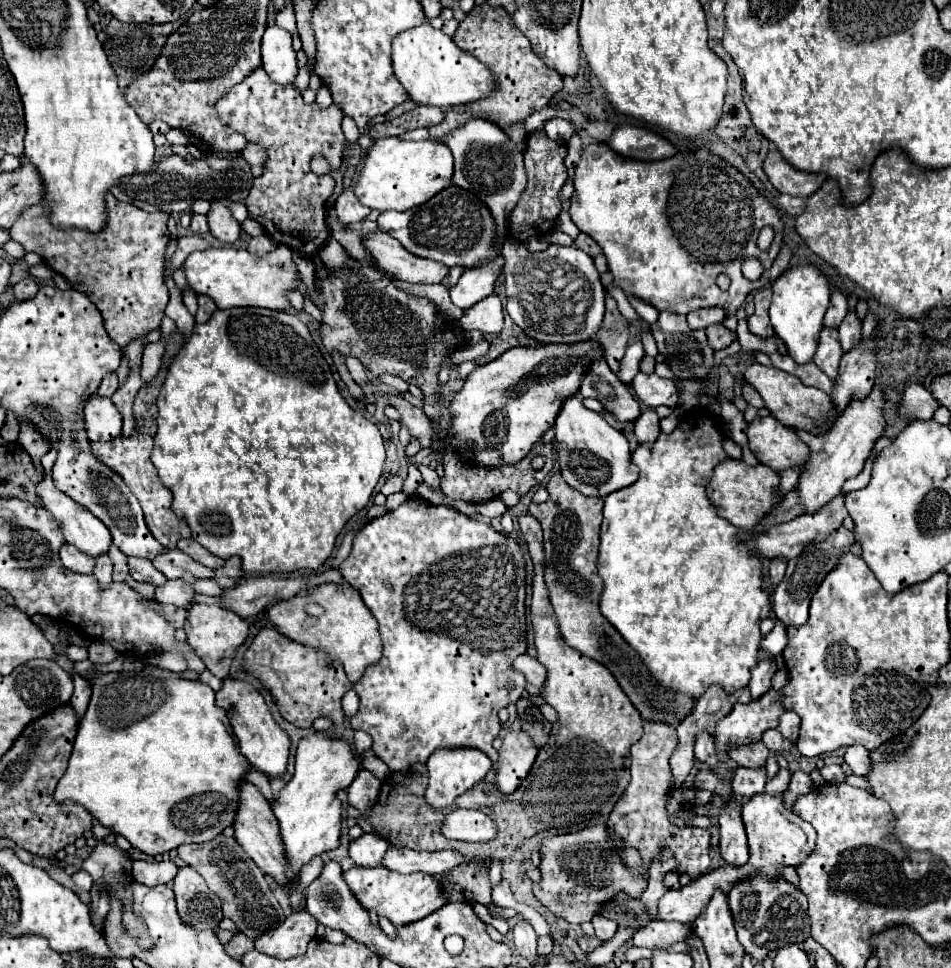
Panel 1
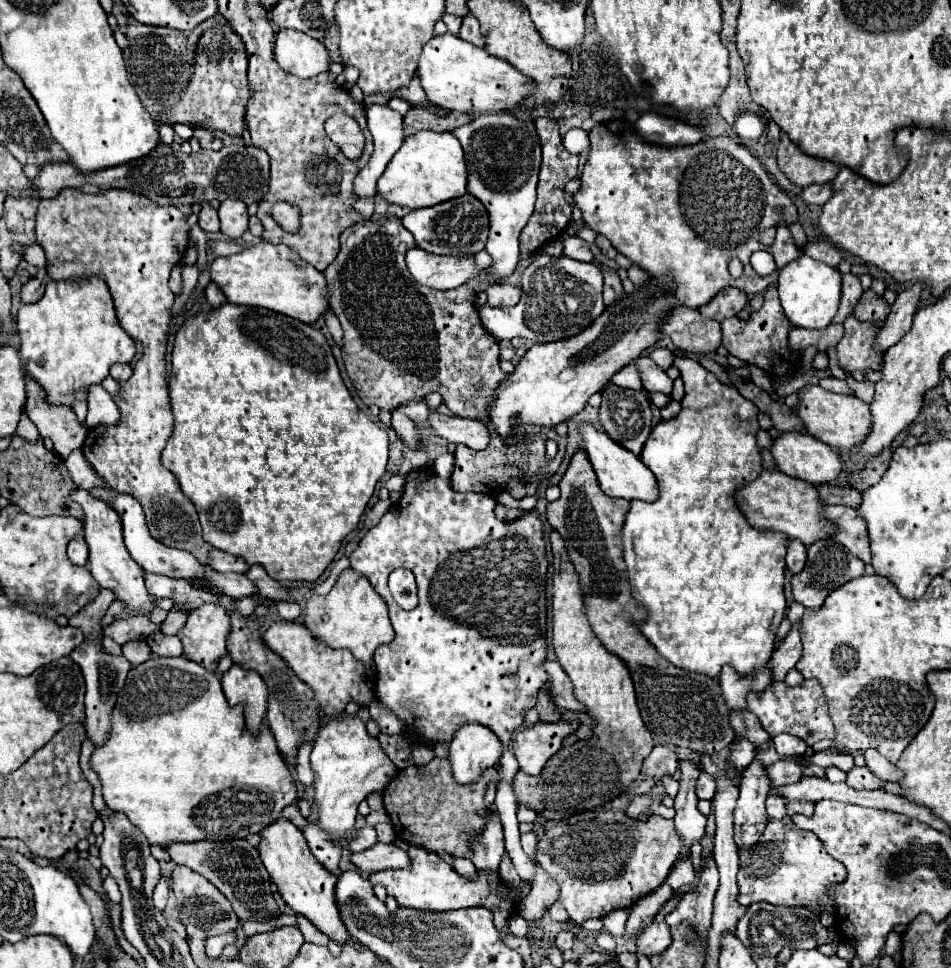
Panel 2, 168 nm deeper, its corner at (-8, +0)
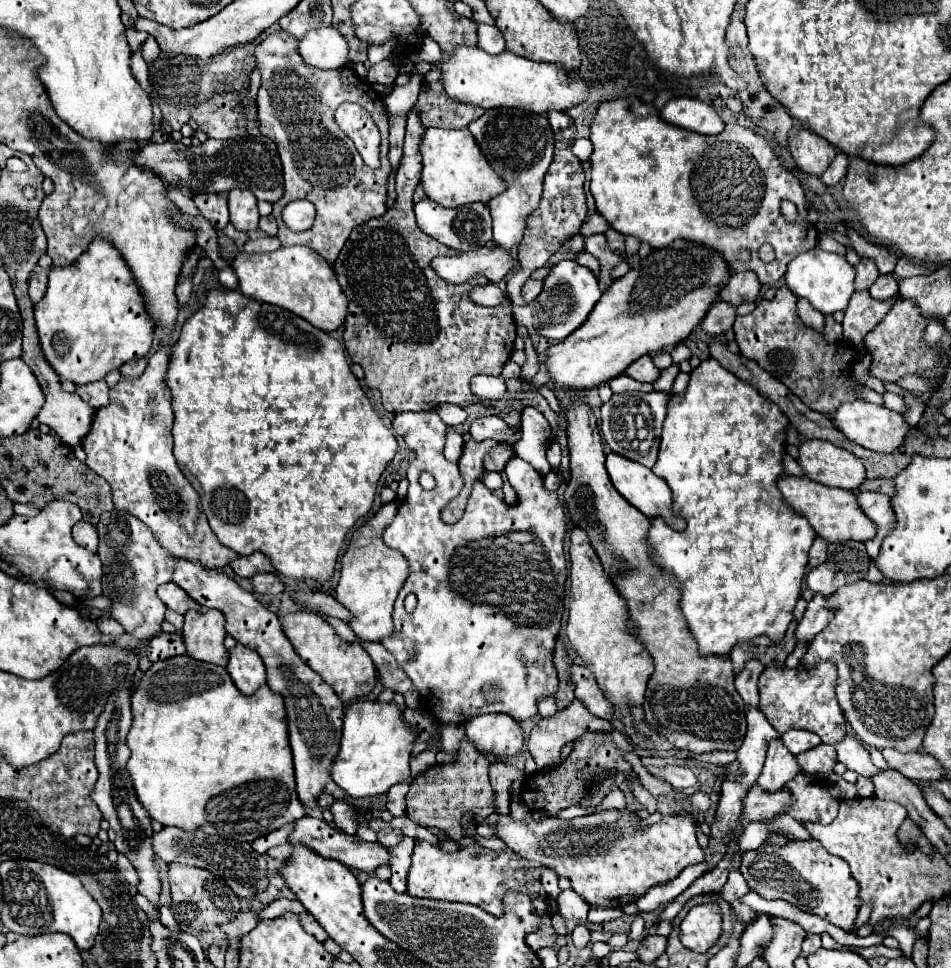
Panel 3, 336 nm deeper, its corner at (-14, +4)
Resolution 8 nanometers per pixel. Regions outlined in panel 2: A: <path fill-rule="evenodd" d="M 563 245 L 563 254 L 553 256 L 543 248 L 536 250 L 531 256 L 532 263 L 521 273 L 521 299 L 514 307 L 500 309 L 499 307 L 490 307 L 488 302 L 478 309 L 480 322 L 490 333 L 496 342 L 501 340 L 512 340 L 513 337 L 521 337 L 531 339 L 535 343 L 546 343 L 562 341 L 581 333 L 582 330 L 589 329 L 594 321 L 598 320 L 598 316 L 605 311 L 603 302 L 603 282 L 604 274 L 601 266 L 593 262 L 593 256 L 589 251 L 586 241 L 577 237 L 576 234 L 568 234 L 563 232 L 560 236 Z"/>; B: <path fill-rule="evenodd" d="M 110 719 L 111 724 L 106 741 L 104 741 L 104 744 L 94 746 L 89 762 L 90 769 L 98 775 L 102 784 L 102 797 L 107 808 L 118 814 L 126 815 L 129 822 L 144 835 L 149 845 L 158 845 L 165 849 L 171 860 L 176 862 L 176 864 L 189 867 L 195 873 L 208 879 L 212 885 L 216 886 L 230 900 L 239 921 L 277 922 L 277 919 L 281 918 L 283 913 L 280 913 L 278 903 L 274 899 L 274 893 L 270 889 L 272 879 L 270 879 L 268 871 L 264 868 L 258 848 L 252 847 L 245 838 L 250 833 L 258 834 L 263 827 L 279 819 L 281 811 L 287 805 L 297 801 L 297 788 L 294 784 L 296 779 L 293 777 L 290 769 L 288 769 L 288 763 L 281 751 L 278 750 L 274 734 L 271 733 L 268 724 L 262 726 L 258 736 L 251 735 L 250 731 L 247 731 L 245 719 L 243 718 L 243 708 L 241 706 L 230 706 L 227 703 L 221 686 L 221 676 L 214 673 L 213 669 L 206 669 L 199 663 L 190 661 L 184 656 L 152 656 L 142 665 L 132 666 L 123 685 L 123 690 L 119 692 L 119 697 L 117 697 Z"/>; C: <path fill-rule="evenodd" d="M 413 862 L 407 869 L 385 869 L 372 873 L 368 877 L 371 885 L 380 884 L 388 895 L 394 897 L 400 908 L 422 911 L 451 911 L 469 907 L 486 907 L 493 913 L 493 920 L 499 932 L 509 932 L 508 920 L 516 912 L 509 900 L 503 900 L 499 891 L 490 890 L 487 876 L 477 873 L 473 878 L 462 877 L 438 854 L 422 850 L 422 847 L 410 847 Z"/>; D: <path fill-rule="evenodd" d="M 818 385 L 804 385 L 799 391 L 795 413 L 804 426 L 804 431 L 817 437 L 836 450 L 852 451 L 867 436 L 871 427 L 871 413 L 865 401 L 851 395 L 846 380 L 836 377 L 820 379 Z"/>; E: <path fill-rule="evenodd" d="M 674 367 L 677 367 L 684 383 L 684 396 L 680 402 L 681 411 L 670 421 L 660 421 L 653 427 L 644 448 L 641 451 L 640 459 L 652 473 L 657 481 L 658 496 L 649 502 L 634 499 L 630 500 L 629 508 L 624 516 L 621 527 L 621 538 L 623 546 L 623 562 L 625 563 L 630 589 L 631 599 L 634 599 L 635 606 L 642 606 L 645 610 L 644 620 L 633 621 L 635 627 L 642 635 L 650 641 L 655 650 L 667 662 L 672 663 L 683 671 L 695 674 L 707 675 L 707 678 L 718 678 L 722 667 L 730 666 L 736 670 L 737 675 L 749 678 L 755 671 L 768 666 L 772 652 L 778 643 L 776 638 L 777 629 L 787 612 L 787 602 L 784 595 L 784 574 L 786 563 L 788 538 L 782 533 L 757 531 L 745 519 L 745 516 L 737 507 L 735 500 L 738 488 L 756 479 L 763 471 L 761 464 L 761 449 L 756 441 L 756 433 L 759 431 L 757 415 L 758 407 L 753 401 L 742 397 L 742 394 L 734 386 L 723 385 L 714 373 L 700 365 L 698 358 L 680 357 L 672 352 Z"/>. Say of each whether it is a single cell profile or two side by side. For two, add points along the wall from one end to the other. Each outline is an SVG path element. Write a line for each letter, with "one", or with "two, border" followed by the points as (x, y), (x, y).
A: two, border (563, 254), (565, 253), (569, 257), (578, 260), (592, 262)
B: two, border (244, 838), (177, 842), (171, 843), (164, 848)
C: one
D: two, border (818, 385), (832, 392), (850, 394)
E: one

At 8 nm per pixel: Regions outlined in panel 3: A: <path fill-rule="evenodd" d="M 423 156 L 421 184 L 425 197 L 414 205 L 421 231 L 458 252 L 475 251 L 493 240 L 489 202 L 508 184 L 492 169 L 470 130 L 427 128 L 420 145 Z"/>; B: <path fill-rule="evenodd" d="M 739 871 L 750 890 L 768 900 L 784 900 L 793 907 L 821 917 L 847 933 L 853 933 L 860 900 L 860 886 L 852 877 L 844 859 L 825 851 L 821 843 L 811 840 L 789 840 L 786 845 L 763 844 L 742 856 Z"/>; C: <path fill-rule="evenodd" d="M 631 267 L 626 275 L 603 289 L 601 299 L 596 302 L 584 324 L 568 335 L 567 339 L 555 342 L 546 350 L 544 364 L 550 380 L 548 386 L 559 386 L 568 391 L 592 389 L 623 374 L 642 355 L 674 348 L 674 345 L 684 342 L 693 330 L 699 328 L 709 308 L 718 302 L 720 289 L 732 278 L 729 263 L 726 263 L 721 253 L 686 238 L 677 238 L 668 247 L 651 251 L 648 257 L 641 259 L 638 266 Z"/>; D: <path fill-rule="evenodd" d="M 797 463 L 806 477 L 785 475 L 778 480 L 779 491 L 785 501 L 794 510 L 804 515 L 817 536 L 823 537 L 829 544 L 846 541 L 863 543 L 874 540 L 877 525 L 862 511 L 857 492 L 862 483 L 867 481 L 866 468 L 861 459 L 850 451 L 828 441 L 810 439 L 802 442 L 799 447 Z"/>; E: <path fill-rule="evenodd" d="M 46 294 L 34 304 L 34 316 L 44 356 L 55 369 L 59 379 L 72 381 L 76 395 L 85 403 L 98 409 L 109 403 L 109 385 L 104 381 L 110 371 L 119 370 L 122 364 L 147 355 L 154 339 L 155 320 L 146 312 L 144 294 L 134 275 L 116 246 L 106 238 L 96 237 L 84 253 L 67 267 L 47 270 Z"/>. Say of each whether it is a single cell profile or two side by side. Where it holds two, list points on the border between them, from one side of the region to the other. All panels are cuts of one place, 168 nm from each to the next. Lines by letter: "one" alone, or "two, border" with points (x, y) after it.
A: two, border (425, 197), (427, 196), (446, 207), (455, 207), (472, 202), (481, 202), (487, 206)
B: one
C: one
D: two, border (805, 477), (827, 486), (839, 487), (855, 493)
E: two, border (103, 379), (89, 382), (76, 386)

